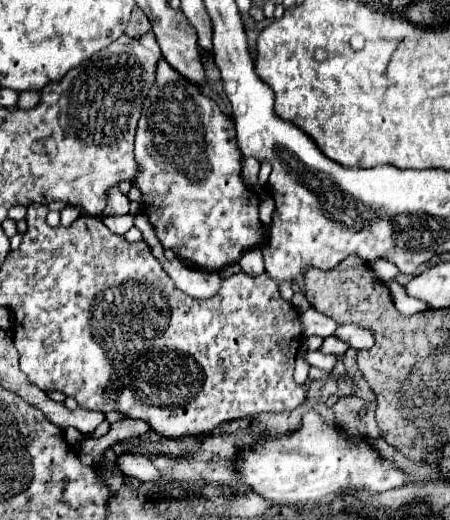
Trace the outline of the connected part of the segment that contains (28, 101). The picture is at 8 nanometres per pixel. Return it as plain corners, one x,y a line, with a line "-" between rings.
37,91
20,92
17,107
21,109
34,108
40,100
37,100

